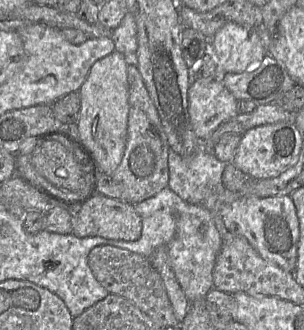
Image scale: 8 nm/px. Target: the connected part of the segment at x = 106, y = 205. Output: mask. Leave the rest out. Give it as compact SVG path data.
M97 194L73 211L71 234L135 241L141 235L141 218L134 205Z

